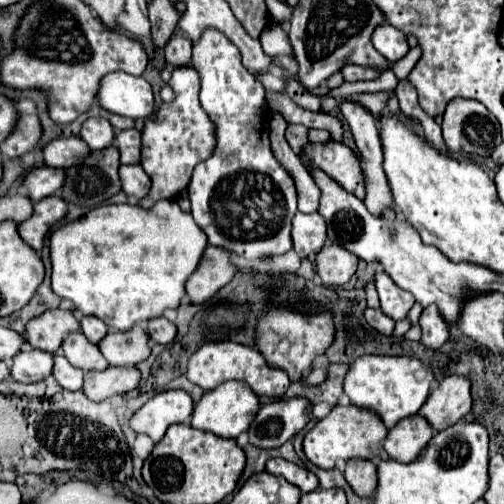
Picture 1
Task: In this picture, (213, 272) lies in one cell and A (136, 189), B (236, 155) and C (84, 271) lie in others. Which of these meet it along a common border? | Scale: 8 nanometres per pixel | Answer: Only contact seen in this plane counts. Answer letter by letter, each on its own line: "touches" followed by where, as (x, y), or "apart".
A: apart
B: touches (220, 247)
C: touches (195, 270)

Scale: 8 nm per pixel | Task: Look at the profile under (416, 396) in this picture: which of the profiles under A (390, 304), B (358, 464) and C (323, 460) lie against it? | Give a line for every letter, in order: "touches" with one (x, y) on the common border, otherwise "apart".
A: apart
B: apart
C: touches (373, 411)

